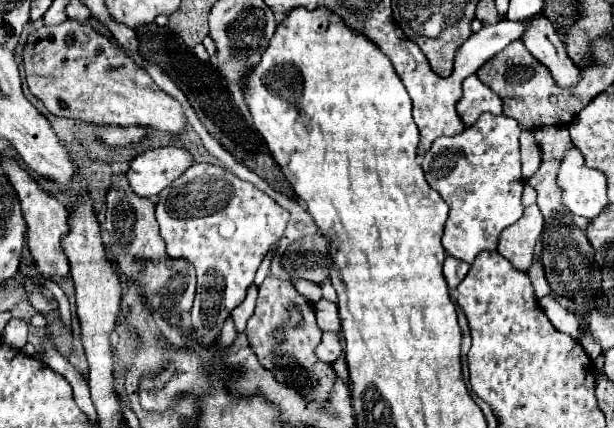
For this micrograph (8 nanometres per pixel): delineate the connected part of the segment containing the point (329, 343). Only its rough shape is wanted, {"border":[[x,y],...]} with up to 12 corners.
{"border":[[323,332],[317,356],[335,362],[341,356],[341,334]]}

